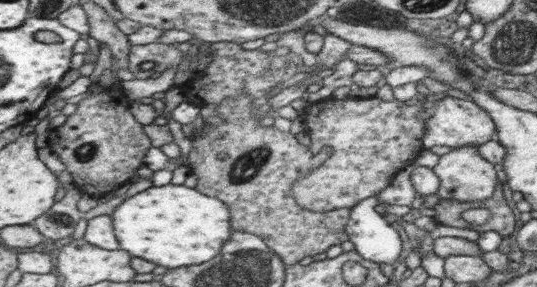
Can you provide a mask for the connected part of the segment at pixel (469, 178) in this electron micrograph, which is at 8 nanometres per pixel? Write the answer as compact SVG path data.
M474 144L453 147L451 151L438 158L432 171L438 176L439 186L436 195L442 201L454 200L458 203L468 203L468 201L488 200L496 185L494 165L478 153L478 148Z

